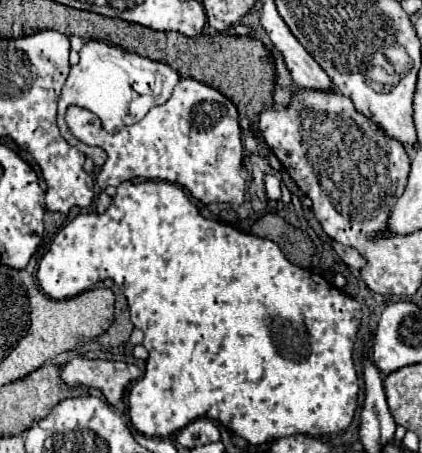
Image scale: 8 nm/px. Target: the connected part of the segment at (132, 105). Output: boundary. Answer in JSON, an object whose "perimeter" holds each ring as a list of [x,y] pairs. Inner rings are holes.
{"perimeter":[[[90,40],[80,50],[80,62],[76,66],[72,66],[70,76],[68,76],[68,80],[62,88],[60,100],[58,100],[56,122],[58,122],[60,134],[64,136],[64,140],[68,140],[80,152],[90,156],[96,166],[102,166],[106,162],[106,152],[102,148],[90,148],[72,136],[72,132],[64,124],[66,108],[70,104],[86,106],[90,112],[94,112],[102,120],[102,126],[114,134],[114,132],[122,130],[124,126],[130,126],[132,122],[138,122],[140,118],[144,118],[144,114],[152,106],[164,104],[170,98],[178,80],[180,80],[178,74],[168,64],[154,62],[150,58],[142,58],[134,52],[126,52],[118,46],[110,46],[100,40]]]}

